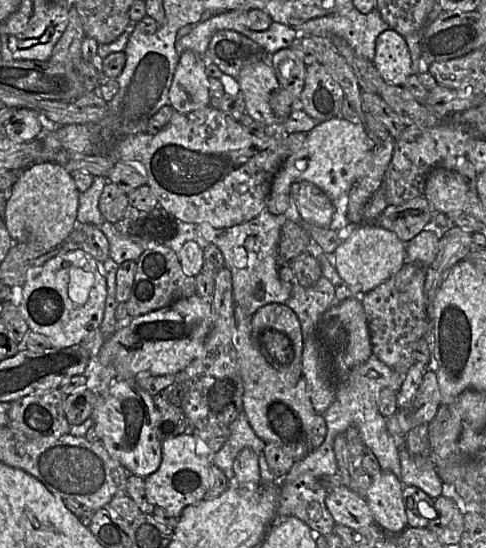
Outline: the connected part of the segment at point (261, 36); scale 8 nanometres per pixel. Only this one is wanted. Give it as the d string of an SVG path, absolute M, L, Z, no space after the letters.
M273 22L265 31L257 32L245 28L245 30L241 30L240 34L256 42L267 55L290 47L299 36L295 30L277 22Z

